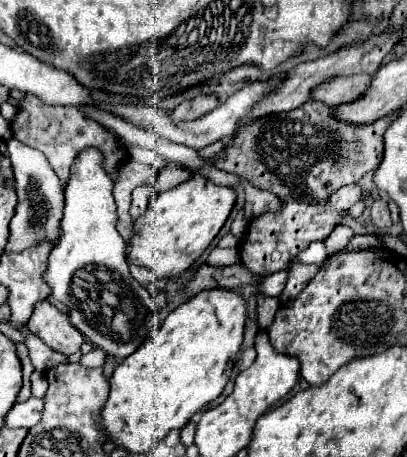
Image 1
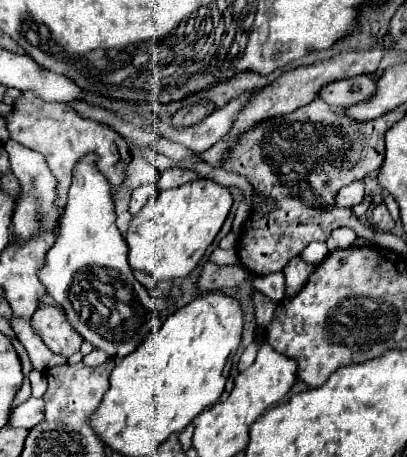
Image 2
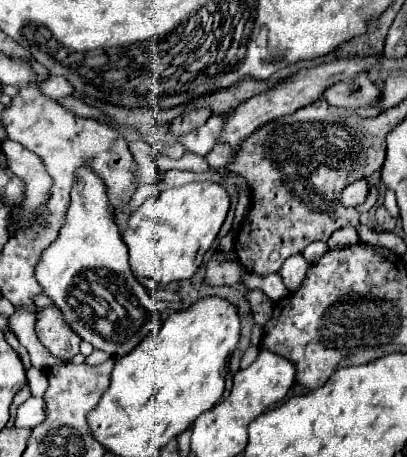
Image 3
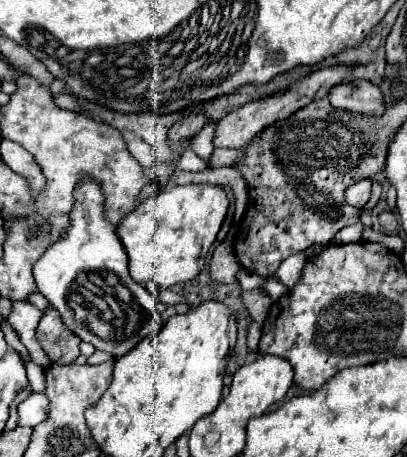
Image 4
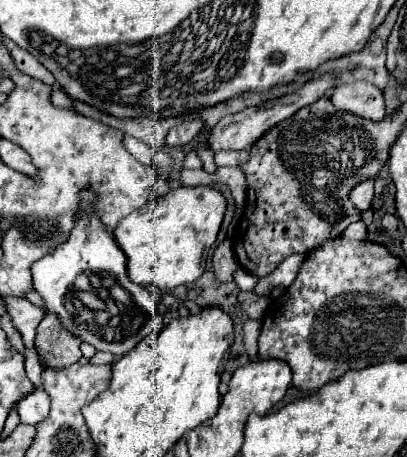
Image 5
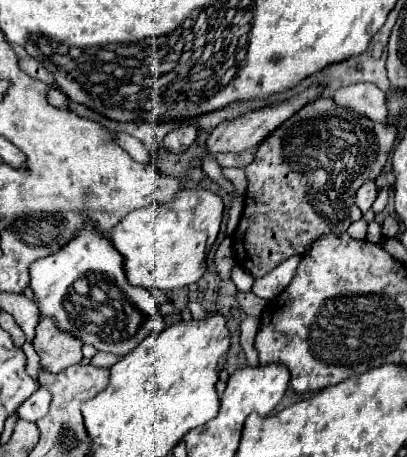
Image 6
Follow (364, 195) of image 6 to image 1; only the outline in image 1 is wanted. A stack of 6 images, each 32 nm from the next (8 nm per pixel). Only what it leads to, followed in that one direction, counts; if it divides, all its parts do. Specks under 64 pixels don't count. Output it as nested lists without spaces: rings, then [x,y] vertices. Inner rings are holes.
[[[358,184],[344,186],[344,188],[340,188],[338,192],[334,192],[330,196],[328,204],[334,206],[336,210],[348,210],[352,204],[356,204],[360,200],[360,194],[362,194],[362,188]]]

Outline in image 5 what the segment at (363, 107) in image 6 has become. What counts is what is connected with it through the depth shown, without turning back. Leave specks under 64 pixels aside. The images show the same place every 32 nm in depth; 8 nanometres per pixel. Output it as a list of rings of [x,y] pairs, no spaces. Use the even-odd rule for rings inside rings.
[[[352,82],[346,86],[338,86],[332,90],[332,102],[336,108],[344,108],[348,112],[354,112],[364,118],[372,120],[384,120],[386,118],[386,106],[384,106],[384,94],[378,86],[370,82]]]

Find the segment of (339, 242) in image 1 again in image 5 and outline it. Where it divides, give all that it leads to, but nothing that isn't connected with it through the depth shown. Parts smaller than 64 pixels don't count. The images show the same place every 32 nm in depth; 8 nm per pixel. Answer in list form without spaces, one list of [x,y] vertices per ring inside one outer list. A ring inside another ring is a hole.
[[[358,220],[358,222],[350,224],[350,226],[344,230],[342,236],[352,238],[352,240],[362,240],[362,238],[366,238],[366,224],[364,224],[362,220]]]

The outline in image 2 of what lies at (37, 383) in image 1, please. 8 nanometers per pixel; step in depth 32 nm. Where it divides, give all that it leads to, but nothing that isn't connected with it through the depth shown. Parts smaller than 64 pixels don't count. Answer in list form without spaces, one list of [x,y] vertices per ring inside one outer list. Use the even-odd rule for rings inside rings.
[[[33,369],[29,374],[31,383],[31,394],[33,397],[41,398],[47,390],[48,382],[43,372]]]

